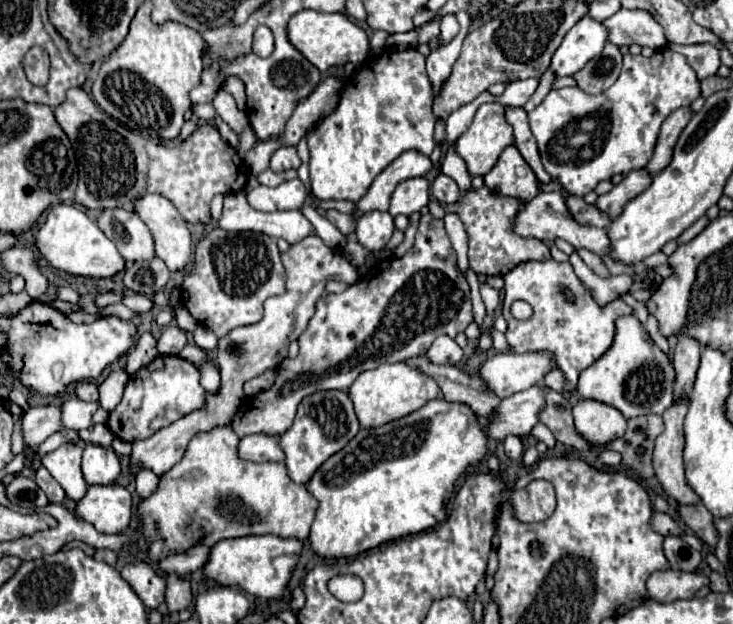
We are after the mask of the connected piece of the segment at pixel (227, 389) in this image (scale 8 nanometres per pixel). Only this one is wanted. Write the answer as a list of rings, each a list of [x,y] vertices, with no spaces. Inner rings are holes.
[[[317,234],[305,236],[301,242],[293,244],[287,254],[281,256],[283,266],[287,270],[287,292],[269,298],[265,302],[265,314],[257,324],[249,326],[239,326],[229,336],[223,336],[217,344],[217,362],[221,370],[221,388],[215,396],[205,396],[205,406],[197,408],[183,418],[175,420],[173,424],[157,430],[151,438],[133,442],[133,452],[131,452],[131,462],[129,468],[135,474],[137,464],[143,464],[151,468],[157,476],[161,472],[167,472],[181,460],[185,454],[185,448],[189,440],[199,434],[199,432],[209,432],[217,426],[229,424],[229,420],[235,416],[237,408],[243,402],[243,382],[251,380],[253,376],[259,376],[267,368],[275,368],[281,364],[281,360],[287,356],[287,346],[289,340],[297,338],[309,320],[313,316],[313,308],[319,296],[325,292],[327,280],[341,280],[345,284],[355,284],[359,280],[359,272],[353,264],[349,264],[339,250],[331,250],[323,244],[323,240]]]

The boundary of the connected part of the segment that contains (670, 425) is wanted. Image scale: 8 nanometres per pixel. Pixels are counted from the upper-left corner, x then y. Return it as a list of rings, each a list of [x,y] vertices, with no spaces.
[[[679,402],[671,406],[663,414],[665,430],[655,442],[653,450],[653,470],[661,484],[661,488],[667,492],[669,498],[673,498],[681,506],[695,506],[699,504],[699,496],[687,486],[685,474],[683,474],[683,422],[687,414],[687,402]]]

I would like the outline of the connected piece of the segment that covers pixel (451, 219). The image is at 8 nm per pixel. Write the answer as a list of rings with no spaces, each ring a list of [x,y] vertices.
[[[447,212],[445,218],[445,230],[449,234],[449,240],[457,252],[457,260],[459,260],[459,270],[467,272],[469,270],[469,262],[467,262],[467,232],[461,224],[461,218],[455,212]]]

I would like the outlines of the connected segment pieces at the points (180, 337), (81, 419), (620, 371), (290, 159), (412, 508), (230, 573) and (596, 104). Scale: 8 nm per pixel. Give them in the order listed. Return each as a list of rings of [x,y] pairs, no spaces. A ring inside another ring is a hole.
[[[167,326],[157,340],[157,350],[159,350],[159,354],[175,354],[177,356],[183,350],[181,342],[183,342],[183,348],[185,348],[185,344],[187,344],[185,332],[177,326]]]
[[[71,398],[61,404],[61,420],[67,428],[73,428],[73,430],[89,428],[93,424],[91,416],[97,408],[99,408],[99,404],[89,404],[89,402]]]
[[[621,316],[617,318],[617,336],[609,352],[605,352],[605,356],[601,356],[595,364],[591,364],[587,370],[581,372],[577,382],[577,398],[609,404],[617,408],[625,418],[635,418],[643,414],[663,414],[673,402],[673,380],[675,380],[675,372],[669,356],[665,356],[653,344],[653,340],[647,336],[647,330],[639,324],[635,316]]]
[[[281,146],[271,156],[271,170],[273,172],[285,172],[285,170],[297,170],[299,168],[299,154],[295,146]]]
[[[437,398],[437,400],[431,400],[427,402],[423,408],[411,412],[409,416],[405,418],[399,418],[399,420],[393,420],[385,426],[379,426],[379,428],[365,428],[365,430],[359,430],[359,434],[343,448],[339,450],[337,454],[333,454],[327,462],[321,464],[321,468],[311,476],[311,480],[307,482],[307,490],[317,498],[319,502],[319,508],[317,508],[317,516],[315,516],[315,522],[311,526],[311,534],[309,534],[309,546],[315,554],[319,554],[321,558],[353,558],[353,556],[359,556],[371,548],[377,548],[389,540],[397,540],[397,538],[403,538],[403,536],[409,536],[409,534],[417,534],[417,532],[423,532],[423,530],[429,530],[433,526],[437,526],[443,518],[445,518],[445,504],[449,500],[449,496],[453,494],[453,486],[457,482],[457,478],[471,466],[475,466],[483,456],[487,454],[487,438],[483,434],[483,428],[481,424],[477,422],[473,410],[467,406],[467,404],[455,404],[455,402],[447,402],[443,398]]]
[[[245,536],[219,540],[211,546],[209,558],[203,566],[203,574],[209,580],[219,582],[221,586],[241,588],[247,594],[261,598],[281,598],[283,588],[299,560],[303,542],[283,540],[279,536]]]
[[[663,48],[651,58],[623,56],[621,76],[603,94],[587,94],[579,86],[551,90],[529,114],[529,124],[547,174],[571,196],[585,196],[601,180],[645,168],[663,120],[697,96],[699,80],[693,68],[681,54]]]

